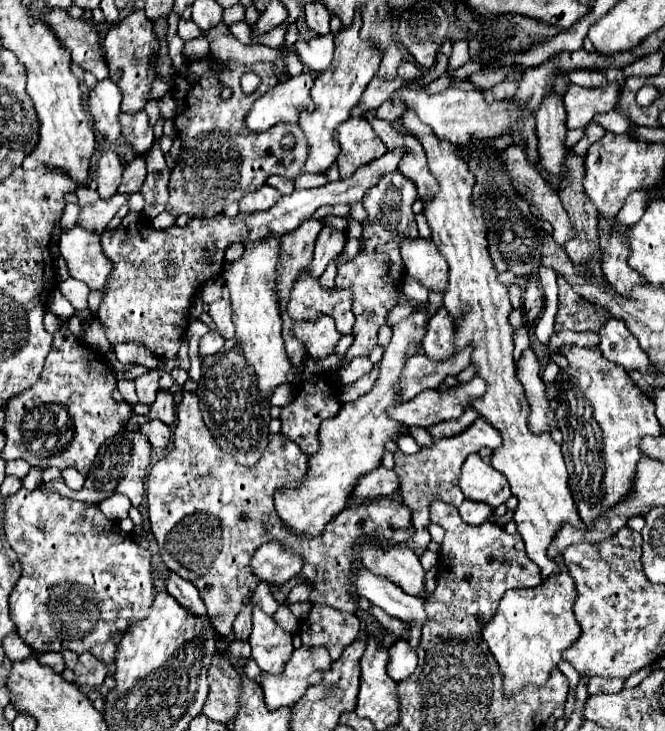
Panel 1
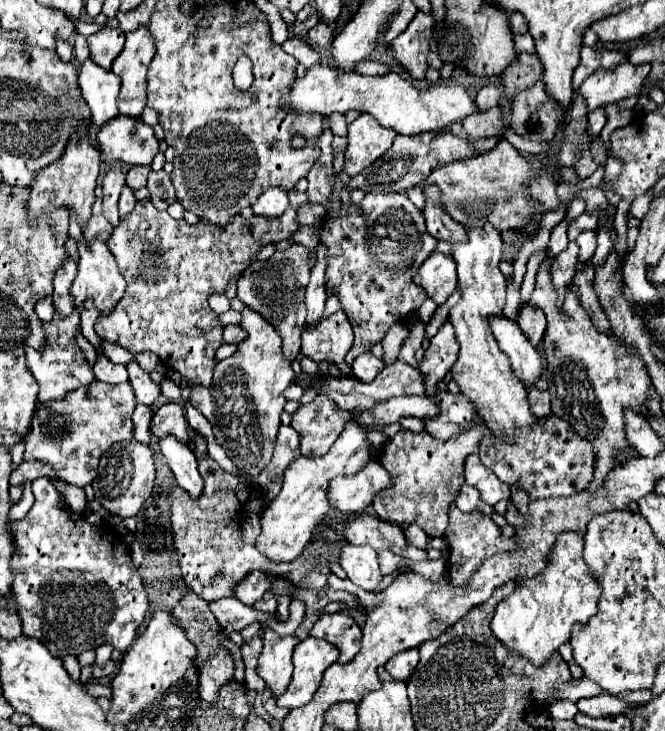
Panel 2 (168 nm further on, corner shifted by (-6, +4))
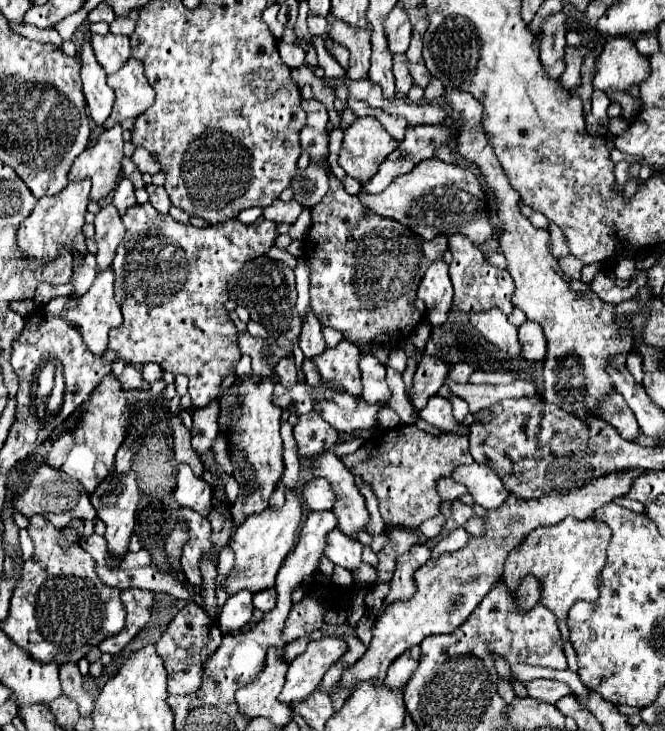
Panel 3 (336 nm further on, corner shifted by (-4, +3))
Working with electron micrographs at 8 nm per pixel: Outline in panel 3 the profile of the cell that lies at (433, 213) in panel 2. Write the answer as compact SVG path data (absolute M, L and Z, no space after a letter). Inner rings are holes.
M453 234L449 236L449 248L453 254L453 262L451 262L451 282L455 288L455 310L463 310L463 312L483 312L483 310L491 310L491 308L499 308L503 314L511 314L513 306L511 306L511 294L513 294L513 282L511 276L507 274L507 270L489 266L489 262L485 260L485 256L481 254L481 250L469 242L467 238Z

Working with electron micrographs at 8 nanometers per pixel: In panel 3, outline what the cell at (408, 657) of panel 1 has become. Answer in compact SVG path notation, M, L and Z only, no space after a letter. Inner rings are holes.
M413 646L411 650L405 650L399 658L395 658L395 662L387 670L385 684L391 688L403 688L405 682L415 672L415 666L419 664L419 656L421 656L421 648Z

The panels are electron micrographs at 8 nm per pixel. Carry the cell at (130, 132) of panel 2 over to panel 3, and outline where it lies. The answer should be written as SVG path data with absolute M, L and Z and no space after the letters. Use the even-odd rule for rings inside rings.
M115 124L105 130L95 146L89 146L83 154L79 154L69 170L69 182L91 180L91 196L89 200L103 200L109 192L113 192L115 182L121 172L123 160L123 128Z

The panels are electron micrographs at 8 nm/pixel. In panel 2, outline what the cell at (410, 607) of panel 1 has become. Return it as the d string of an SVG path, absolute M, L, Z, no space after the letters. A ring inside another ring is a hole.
M345 545L341 549L339 565L345 569L347 577L365 591L375 591L379 587L379 581L383 579L377 553L369 547Z

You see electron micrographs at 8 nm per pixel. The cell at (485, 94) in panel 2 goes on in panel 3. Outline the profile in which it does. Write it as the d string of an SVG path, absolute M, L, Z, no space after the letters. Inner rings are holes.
M447 88L445 104L449 108L449 118L457 134L457 154L475 164L485 176L489 190L495 192L495 210L501 220L497 244L507 258L507 272L515 280L511 302L515 308L525 312L529 320L539 322L547 336L549 344L543 364L543 398L567 410L569 414L585 418L587 414L593 414L593 408L601 404L601 400L613 390L607 366L617 370L625 368L625 354L633 348L633 340L629 336L621 338L617 334L621 316L615 314L613 306L605 304L587 284L569 280L561 272L557 260L549 252L549 232L533 228L531 222L517 210L519 194L511 188L499 160L487 144L487 136L483 134L481 126L483 108L479 102L475 102L475 98L471 98L467 92Z

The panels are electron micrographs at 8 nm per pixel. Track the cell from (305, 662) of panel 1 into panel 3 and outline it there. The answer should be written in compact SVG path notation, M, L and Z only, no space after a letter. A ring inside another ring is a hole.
M323 636L307 644L307 650L297 656L287 670L285 686L279 700L289 704L307 698L319 684L325 672L347 652L347 644L339 636Z

